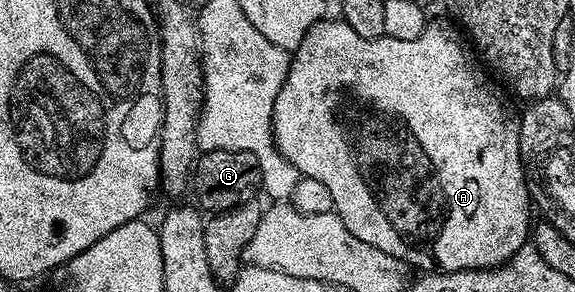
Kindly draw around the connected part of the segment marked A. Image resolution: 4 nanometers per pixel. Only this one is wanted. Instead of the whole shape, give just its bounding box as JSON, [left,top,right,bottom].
[271,18,533,274]

